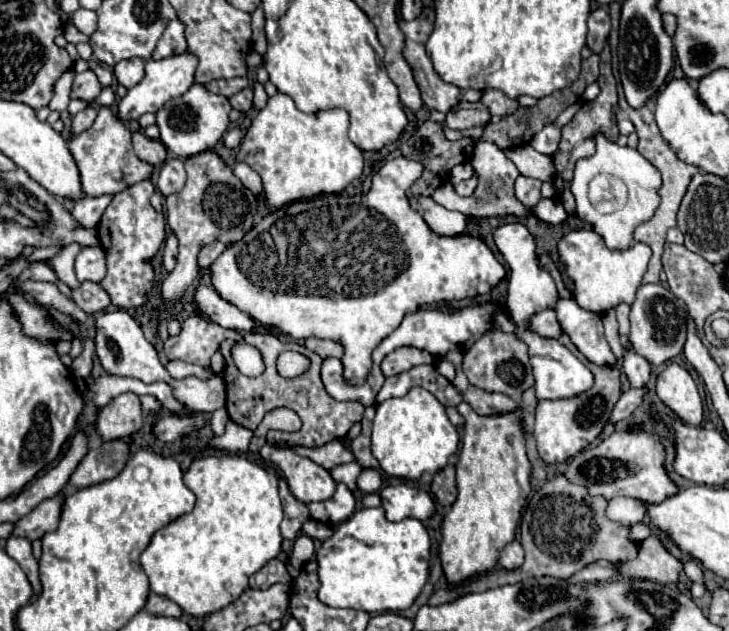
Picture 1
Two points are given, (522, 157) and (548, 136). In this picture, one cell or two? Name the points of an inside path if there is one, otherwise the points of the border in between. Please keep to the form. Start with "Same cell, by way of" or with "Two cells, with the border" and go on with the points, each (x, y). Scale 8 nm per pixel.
Two cells, with the border (530, 143), (530, 146), (533, 146), (536, 152), (540, 152), (540, 154), (545, 154), (546, 156), (554, 157)

